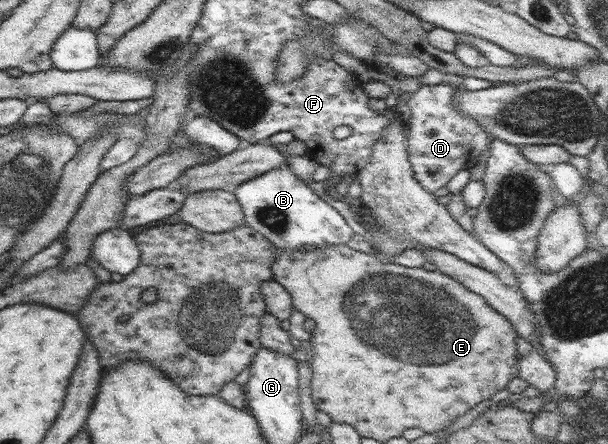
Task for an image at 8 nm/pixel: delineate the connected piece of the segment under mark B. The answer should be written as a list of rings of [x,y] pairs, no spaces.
[[[288,164],[246,180],[232,191],[243,211],[245,224],[281,250],[292,252],[303,247],[347,244],[353,234],[343,216],[321,200]]]

